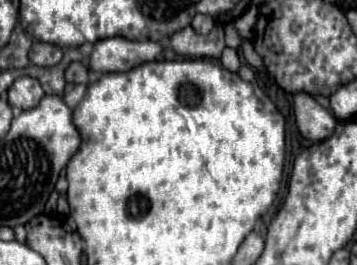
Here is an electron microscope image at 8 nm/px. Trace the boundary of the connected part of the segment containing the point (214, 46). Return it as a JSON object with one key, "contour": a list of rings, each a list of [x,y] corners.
{"contour":[[[216,25],[208,35],[198,35],[198,33],[194,33],[192,27],[180,29],[178,33],[174,33],[174,37],[170,37],[170,47],[178,55],[218,59],[222,49],[226,47],[224,29],[222,29],[222,25]]]}

